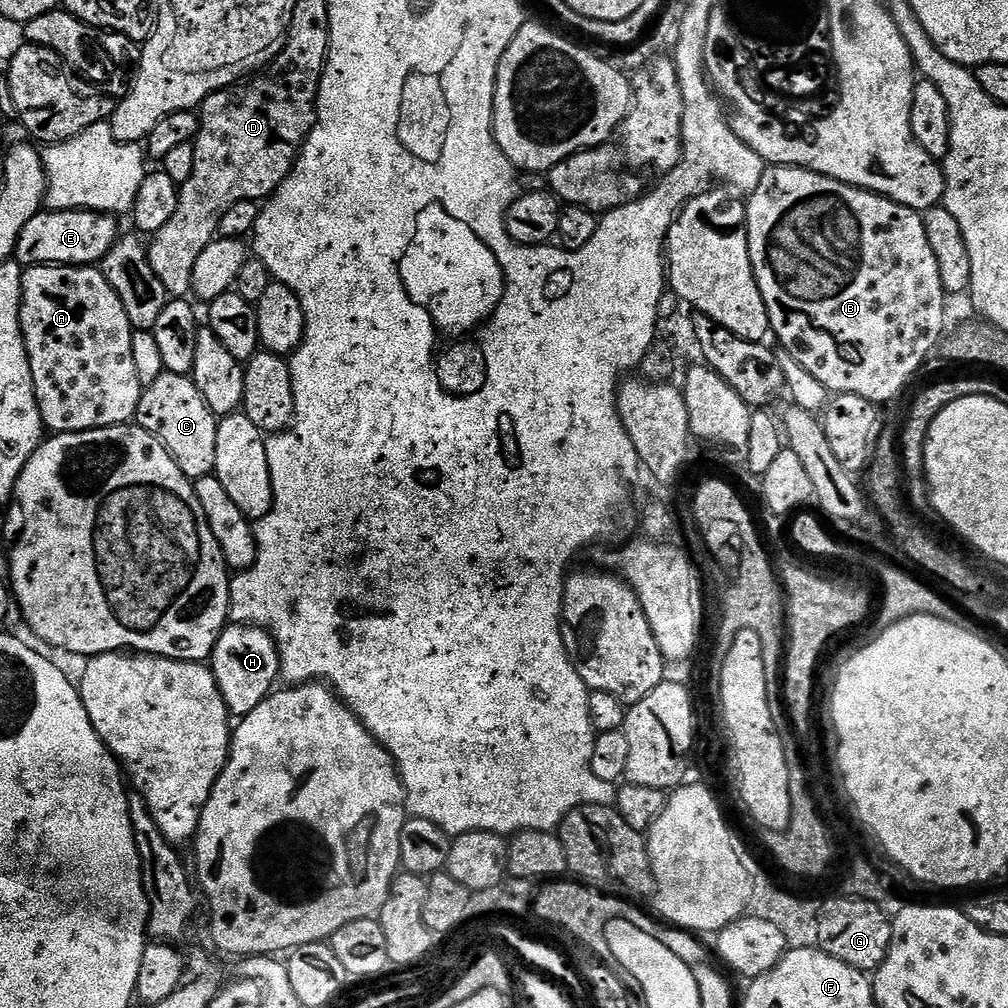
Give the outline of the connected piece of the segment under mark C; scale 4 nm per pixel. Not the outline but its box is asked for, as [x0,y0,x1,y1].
[134,372,218,482]

